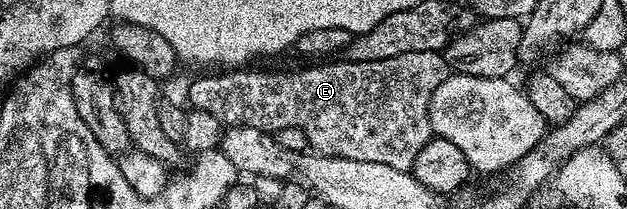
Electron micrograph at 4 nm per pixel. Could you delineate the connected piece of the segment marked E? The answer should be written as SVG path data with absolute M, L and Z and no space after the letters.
M441 51L407 52L406 55L393 56L388 60L370 60L369 63L354 63L345 60L324 60L319 64L308 64L305 70L252 70L256 68L230 68L225 72L208 72L205 78L196 78L188 86L187 105L193 110L210 112L210 115L228 126L249 126L265 130L266 133L275 135L282 129L300 129L307 138L309 147L315 153L327 154L329 158L349 158L350 160L370 160L370 164L390 164L390 168L411 171L412 165L418 160L422 148L434 137L430 120L430 100L450 73L447 60Z

